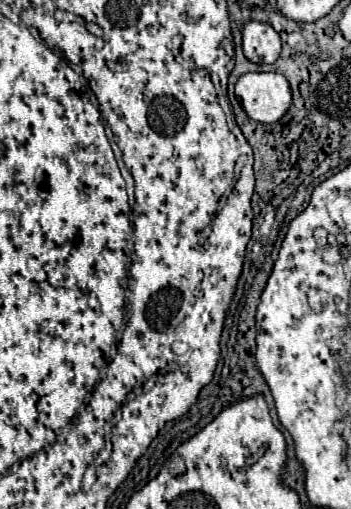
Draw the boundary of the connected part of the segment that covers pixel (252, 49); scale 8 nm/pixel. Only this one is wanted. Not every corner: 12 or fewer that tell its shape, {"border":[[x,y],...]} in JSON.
{"border":[[248,21],[244,55],[252,63],[274,63],[282,41],[272,25]]}

